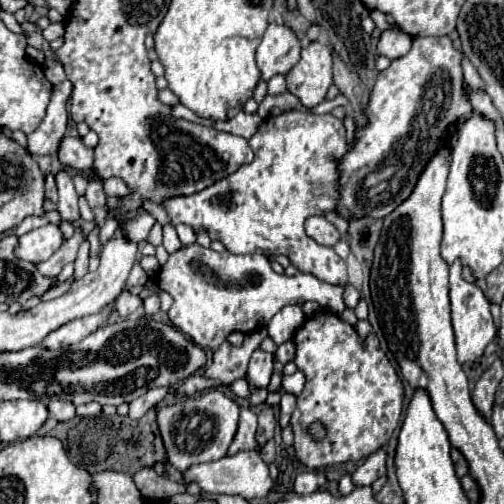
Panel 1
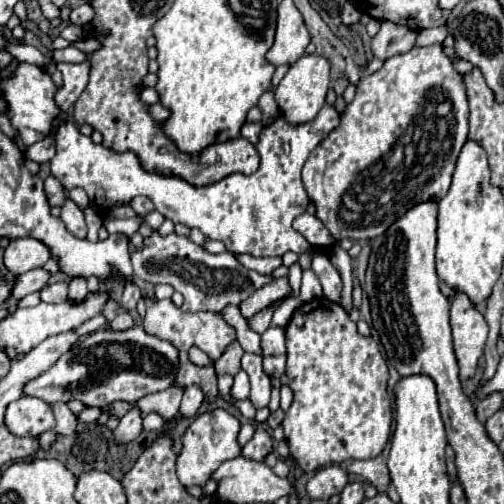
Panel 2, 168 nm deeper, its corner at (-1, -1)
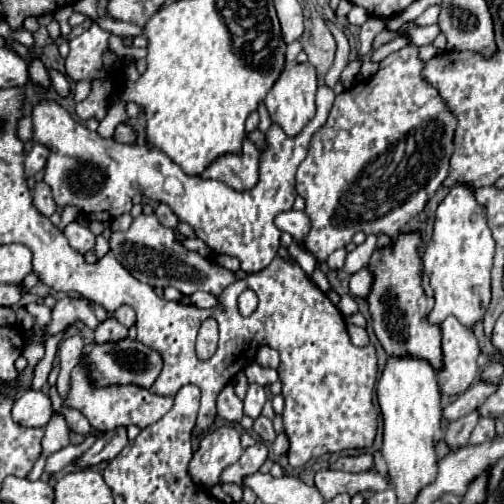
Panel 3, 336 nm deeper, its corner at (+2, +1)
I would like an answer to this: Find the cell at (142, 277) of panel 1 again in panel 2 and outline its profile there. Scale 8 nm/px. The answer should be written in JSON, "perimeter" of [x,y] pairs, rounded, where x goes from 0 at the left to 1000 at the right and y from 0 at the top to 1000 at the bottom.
{"perimeter":[[[254,558],[246,569],[246,585],[242,585],[242,609],[258,617],[270,609],[274,593],[278,593],[278,569],[266,558]]]}

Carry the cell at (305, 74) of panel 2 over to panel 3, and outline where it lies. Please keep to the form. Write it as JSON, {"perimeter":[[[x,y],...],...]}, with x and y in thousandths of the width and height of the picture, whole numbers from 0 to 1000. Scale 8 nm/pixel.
{"perimeter":[[[585,125],[565,133],[554,161],[526,192],[526,212],[538,228],[538,240],[554,248],[573,272],[585,272],[589,264],[597,264],[597,256],[625,228],[625,181],[629,181],[629,153],[625,153],[625,137],[613,125]]]}

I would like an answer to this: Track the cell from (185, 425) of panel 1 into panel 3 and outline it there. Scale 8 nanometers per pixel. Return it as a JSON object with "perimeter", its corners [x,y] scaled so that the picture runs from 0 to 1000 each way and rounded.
{"perimeter":[[[438,847],[399,871],[395,891],[383,899],[375,938],[391,962],[411,970],[435,962],[435,942],[446,927],[470,919],[478,907],[474,855],[466,847]]]}

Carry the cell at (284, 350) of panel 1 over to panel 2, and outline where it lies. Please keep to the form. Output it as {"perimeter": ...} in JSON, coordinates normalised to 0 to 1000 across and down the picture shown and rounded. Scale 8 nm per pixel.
{"perimeter":[[[548,704],[548,708],[524,708],[524,736],[536,748],[556,748],[567,728],[567,704]]]}

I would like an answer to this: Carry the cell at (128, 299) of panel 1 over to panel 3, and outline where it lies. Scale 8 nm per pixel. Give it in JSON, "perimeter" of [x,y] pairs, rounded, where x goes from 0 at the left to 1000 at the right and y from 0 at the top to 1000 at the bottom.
{"perimeter":[[[228,629],[204,637],[188,657],[188,681],[232,681],[252,669],[252,649],[240,645]]]}

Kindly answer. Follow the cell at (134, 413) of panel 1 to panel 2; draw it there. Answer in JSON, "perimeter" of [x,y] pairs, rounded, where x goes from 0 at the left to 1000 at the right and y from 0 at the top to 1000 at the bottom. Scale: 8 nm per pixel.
{"perimeter":[[[258,812],[242,831],[234,851],[226,855],[226,867],[234,879],[250,879],[250,875],[266,875],[282,855],[282,823],[278,812]]]}

